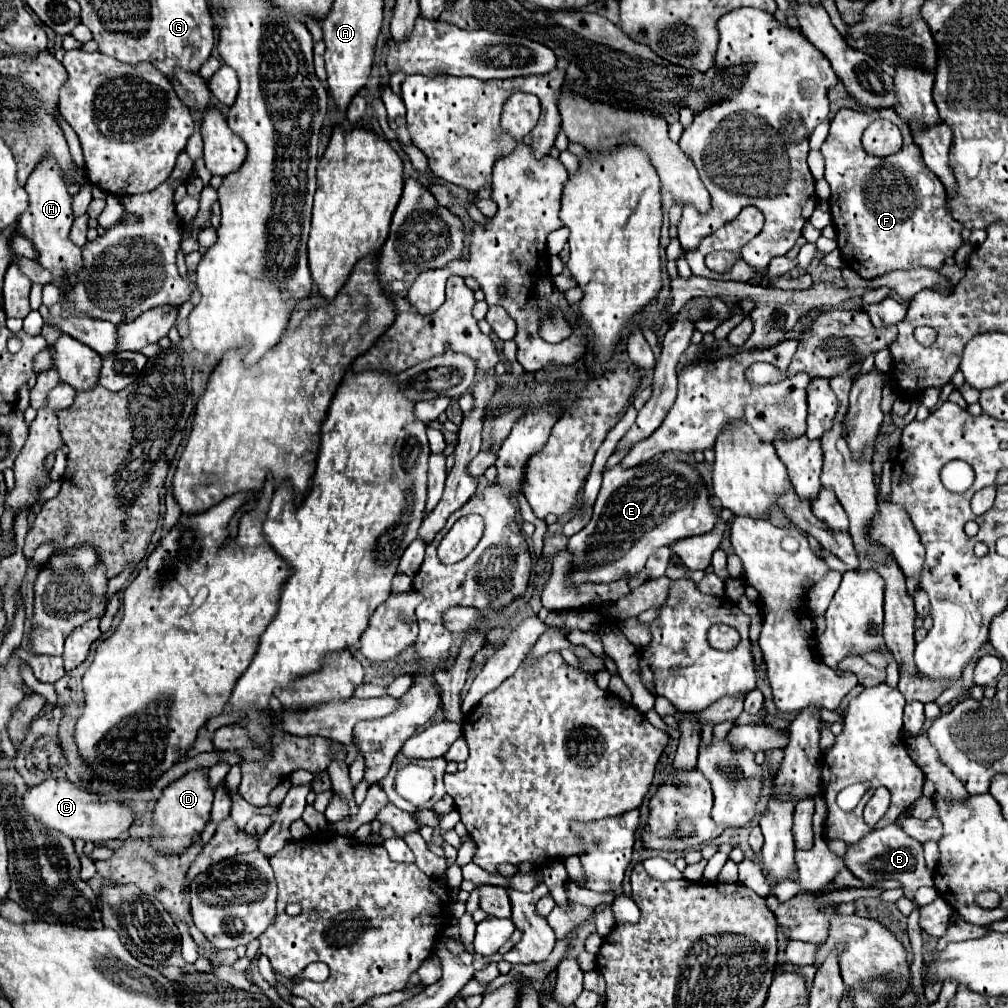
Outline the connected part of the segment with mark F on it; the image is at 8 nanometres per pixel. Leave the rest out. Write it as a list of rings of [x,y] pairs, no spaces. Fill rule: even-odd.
[[[842,108],[836,118],[830,122],[830,134],[822,144],[822,156],[826,160],[826,174],[832,194],[828,198],[830,204],[830,216],[832,224],[838,234],[838,248],[844,258],[844,262],[862,278],[872,280],[876,276],[884,276],[894,270],[904,268],[940,268],[948,256],[952,256],[962,246],[962,224],[952,220],[952,216],[946,210],[946,188],[934,176],[922,156],[920,148],[914,144],[910,136],[910,128],[892,108],[872,110],[872,112],[858,112],[850,108]],[[876,118],[886,118],[894,122],[904,138],[902,150],[898,154],[890,154],[886,158],[872,156],[862,146],[862,132],[872,124]]]

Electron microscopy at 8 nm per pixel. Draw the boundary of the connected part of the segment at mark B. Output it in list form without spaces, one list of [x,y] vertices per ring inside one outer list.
[[[888,824],[886,828],[874,828],[860,844],[848,844],[844,854],[848,870],[866,884],[880,880],[900,880],[904,884],[906,896],[914,902],[914,894],[920,886],[934,886],[932,872],[924,864],[924,852],[920,842],[912,840],[898,824]]]

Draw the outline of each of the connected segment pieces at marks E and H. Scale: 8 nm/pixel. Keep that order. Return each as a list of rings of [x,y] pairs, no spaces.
[[[668,456],[652,458],[644,464],[638,464],[636,468],[620,468],[618,464],[604,472],[604,480],[594,504],[592,520],[568,542],[568,550],[574,554],[572,580],[576,584],[582,584],[582,582],[612,582],[624,574],[634,576],[644,568],[648,556],[654,550],[662,546],[670,546],[672,542],[688,536],[712,532],[716,524],[716,516],[718,514],[710,504],[710,492],[696,466],[690,466],[684,460],[668,458]]]
[[[50,156],[46,160],[40,160],[40,164],[34,168],[34,172],[28,176],[26,182],[26,192],[30,196],[30,208],[28,212],[24,212],[24,216],[20,216],[18,220],[18,232],[32,240],[34,248],[40,252],[38,262],[50,270],[54,274],[54,282],[58,284],[64,274],[70,280],[70,286],[76,282],[76,274],[82,268],[82,250],[78,246],[74,246],[70,242],[70,228],[74,222],[72,216],[72,196],[66,190],[64,184],[64,176],[60,172],[60,168],[56,168],[56,160],[52,160]]]

